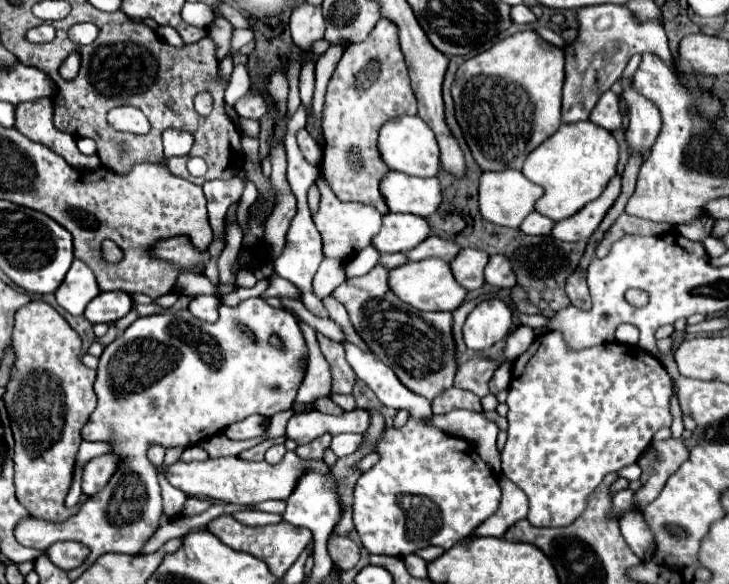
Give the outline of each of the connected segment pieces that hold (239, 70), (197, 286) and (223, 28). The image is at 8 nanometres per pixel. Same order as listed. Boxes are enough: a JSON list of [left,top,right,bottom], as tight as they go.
[[225,63,251,105],[174,273,238,295],[208,18,233,60]]

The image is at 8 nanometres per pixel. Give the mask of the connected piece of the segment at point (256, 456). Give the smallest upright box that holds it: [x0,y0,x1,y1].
[247,439,277,461]

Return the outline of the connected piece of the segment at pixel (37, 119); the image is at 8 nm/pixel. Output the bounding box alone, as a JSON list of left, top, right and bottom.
[17,97,101,169]

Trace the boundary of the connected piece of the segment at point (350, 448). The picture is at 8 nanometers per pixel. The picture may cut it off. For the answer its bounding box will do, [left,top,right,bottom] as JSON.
[331,434,363,457]

